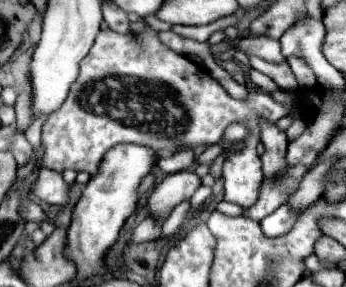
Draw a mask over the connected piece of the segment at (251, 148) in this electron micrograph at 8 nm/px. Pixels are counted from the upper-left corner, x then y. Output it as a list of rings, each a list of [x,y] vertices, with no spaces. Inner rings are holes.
[[[148,24],[142,32],[130,32],[130,34],[118,34],[112,28],[104,28],[98,32],[94,46],[90,48],[88,56],[80,62],[80,76],[70,88],[68,98],[64,104],[50,114],[48,122],[42,128],[42,144],[46,146],[44,154],[44,168],[64,172],[64,170],[76,170],[76,172],[88,172],[94,176],[98,172],[98,166],[104,158],[104,154],[114,148],[116,144],[140,144],[148,146],[156,152],[158,158],[174,156],[180,150],[196,148],[196,146],[222,146],[226,160],[222,170],[224,180],[224,200],[236,202],[244,208],[256,204],[260,196],[260,184],[262,184],[262,162],[256,154],[256,146],[260,140],[260,120],[268,120],[270,124],[276,124],[286,114],[286,108],[272,100],[266,92],[248,92],[248,100],[234,100],[228,96],[228,92],[208,76],[208,70],[194,60],[176,54],[168,46],[164,46],[158,38],[158,32],[152,30]],[[240,122],[248,128],[248,136],[240,140],[240,148],[236,148],[236,142],[226,142],[224,132],[226,126]]]

